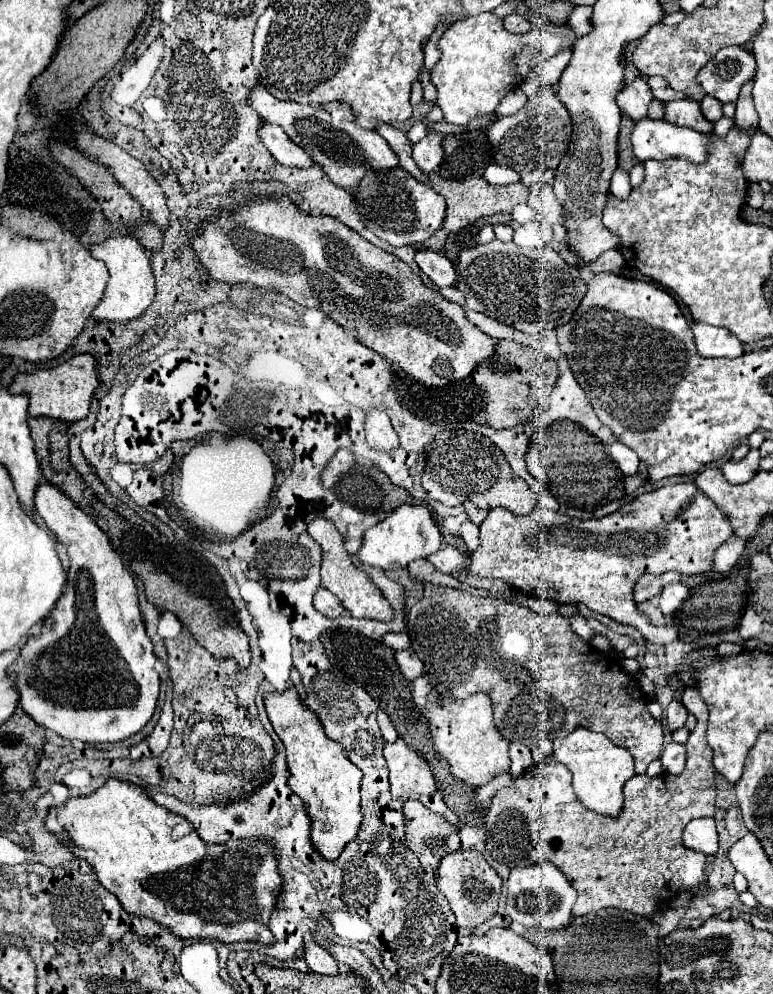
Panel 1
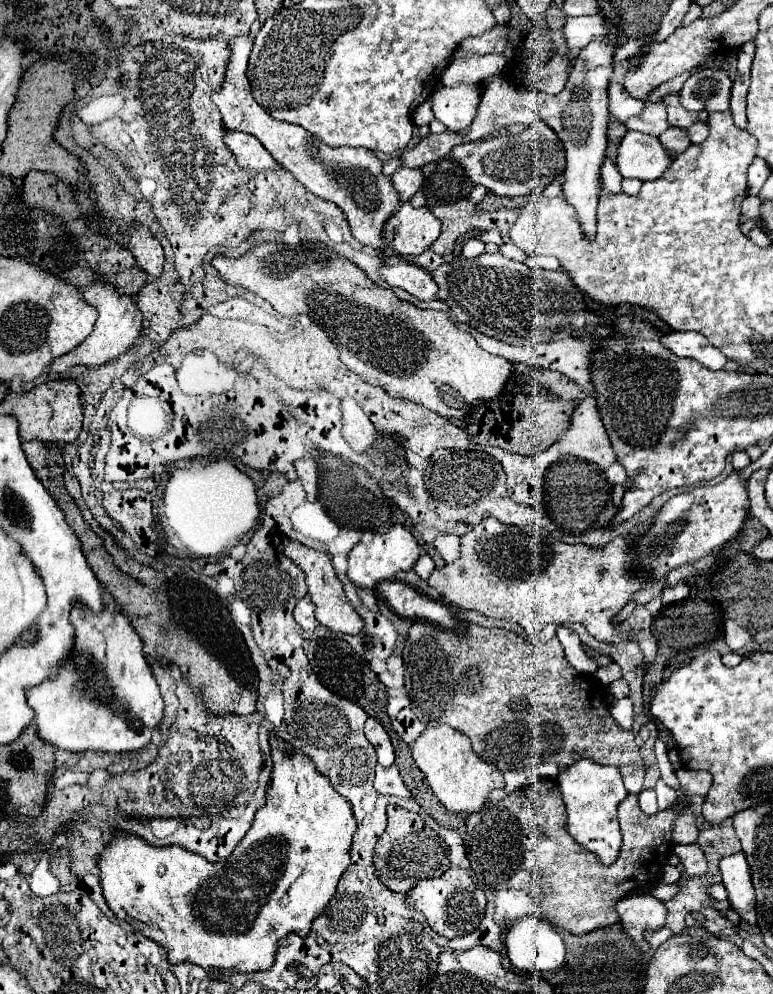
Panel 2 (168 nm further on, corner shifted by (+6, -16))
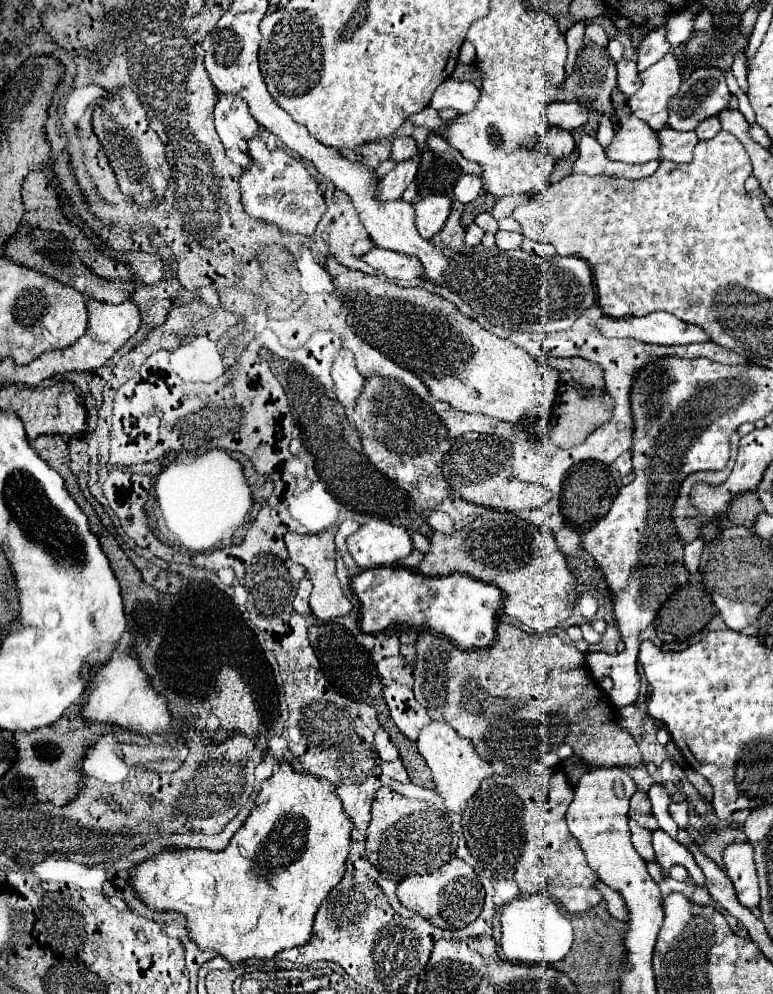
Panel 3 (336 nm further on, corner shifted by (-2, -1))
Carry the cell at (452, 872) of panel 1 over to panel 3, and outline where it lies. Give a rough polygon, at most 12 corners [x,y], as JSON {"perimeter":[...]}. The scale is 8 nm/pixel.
{"perimeter":[[463,859],[397,885],[399,903],[441,929],[475,921],[485,889]]}

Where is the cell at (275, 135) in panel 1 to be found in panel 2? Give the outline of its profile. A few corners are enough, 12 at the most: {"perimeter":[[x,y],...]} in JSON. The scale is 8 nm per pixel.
{"perimeter":[[227,132],[225,144],[251,172],[281,170],[255,136]]}

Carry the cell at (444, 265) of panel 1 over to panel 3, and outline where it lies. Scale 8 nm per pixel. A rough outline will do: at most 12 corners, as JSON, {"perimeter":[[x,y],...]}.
{"perimeter":[[373,247],[361,259],[391,281],[423,277],[415,257]]}

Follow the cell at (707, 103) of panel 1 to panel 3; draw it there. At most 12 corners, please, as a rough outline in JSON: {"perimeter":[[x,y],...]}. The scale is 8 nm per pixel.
{"perimeter":[[717,117],[701,121],[695,129],[701,141],[713,139],[719,131]]}

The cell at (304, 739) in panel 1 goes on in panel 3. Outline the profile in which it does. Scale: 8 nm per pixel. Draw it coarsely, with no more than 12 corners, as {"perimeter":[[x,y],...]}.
{"perimeter":[[281,763],[223,851],[131,885],[231,963],[311,939],[351,821]]}

